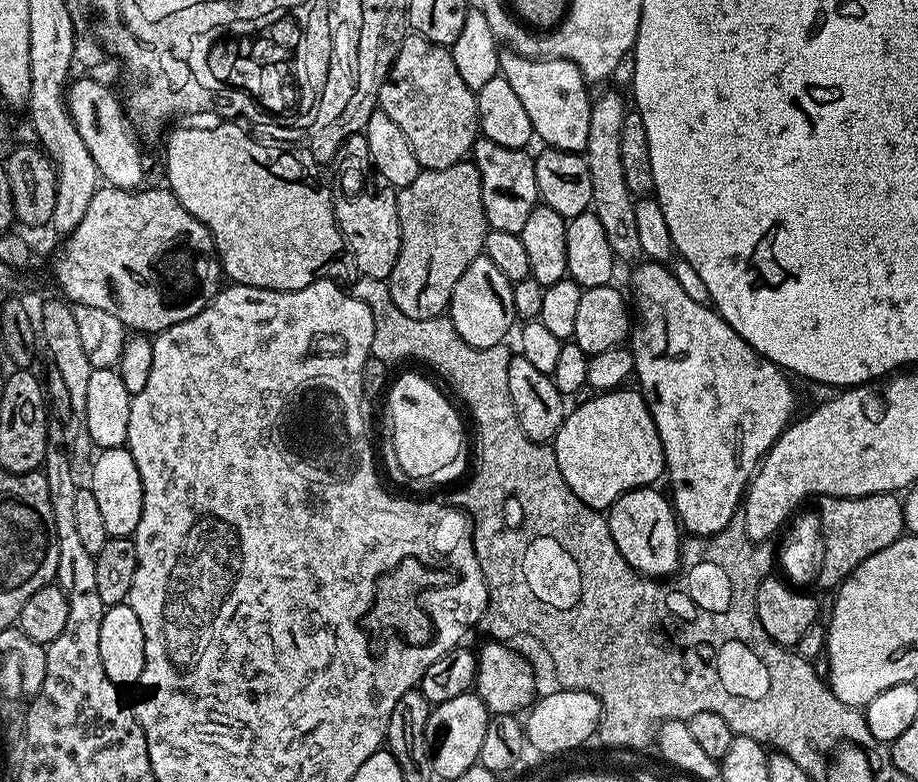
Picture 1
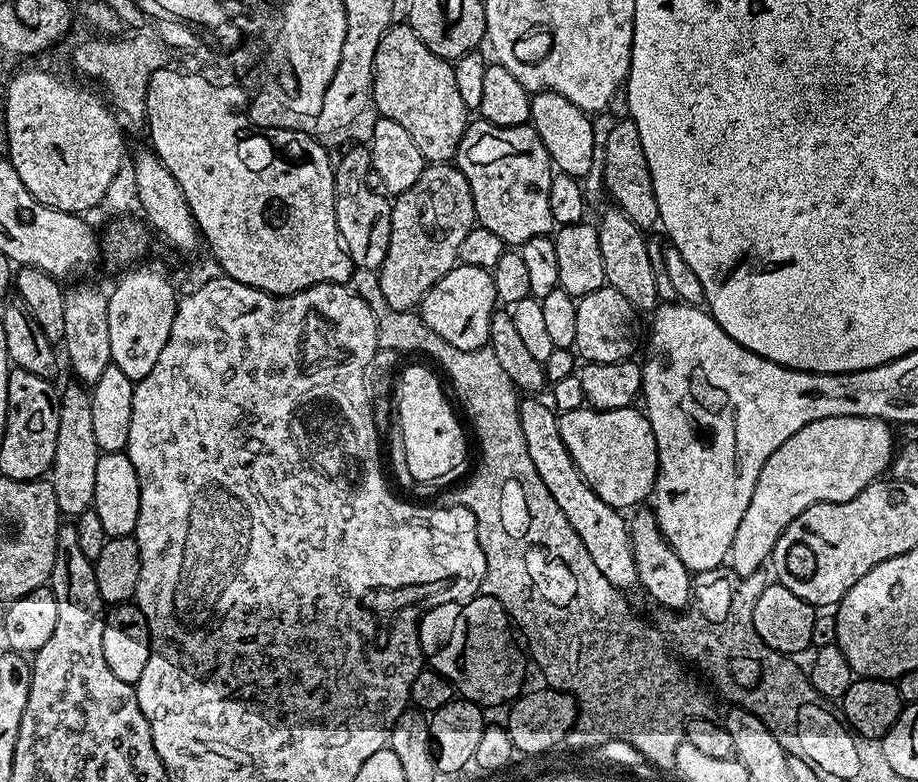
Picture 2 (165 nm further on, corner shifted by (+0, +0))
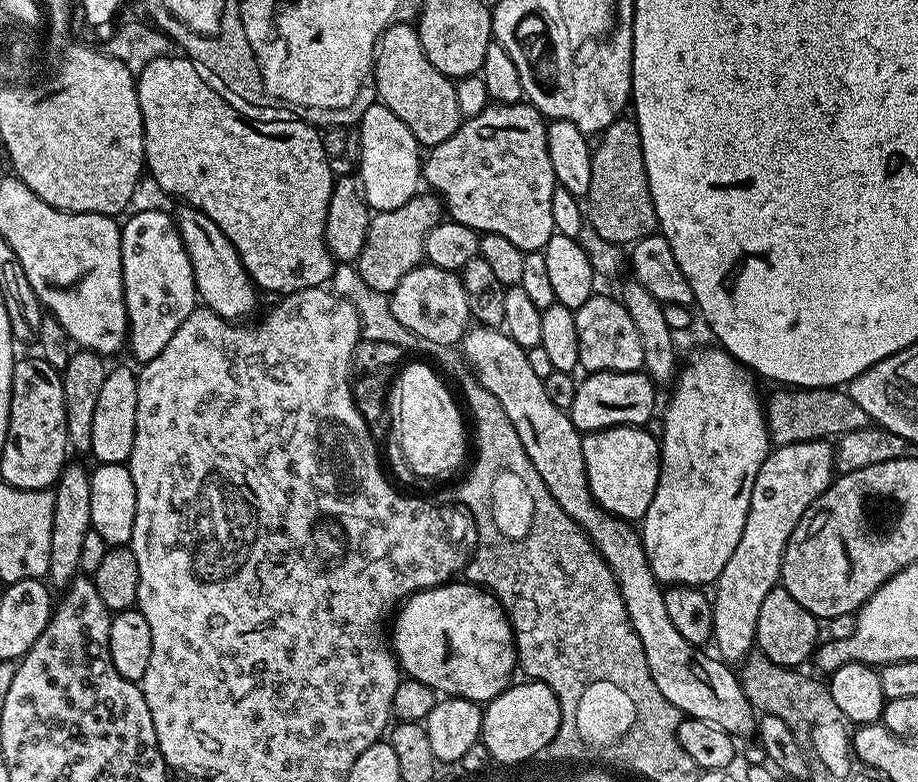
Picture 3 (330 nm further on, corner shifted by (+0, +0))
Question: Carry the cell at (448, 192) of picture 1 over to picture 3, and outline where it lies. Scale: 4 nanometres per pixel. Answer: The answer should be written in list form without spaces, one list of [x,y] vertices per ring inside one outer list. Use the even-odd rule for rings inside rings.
[[[435,194],[424,195],[412,196],[410,202],[398,206],[398,210],[386,210],[373,215],[366,230],[366,246],[362,246],[362,254],[354,261],[366,286],[390,294],[398,286],[398,282],[402,282],[404,275],[424,260],[426,234],[430,234],[430,230],[434,230],[434,226],[442,219],[440,197]]]

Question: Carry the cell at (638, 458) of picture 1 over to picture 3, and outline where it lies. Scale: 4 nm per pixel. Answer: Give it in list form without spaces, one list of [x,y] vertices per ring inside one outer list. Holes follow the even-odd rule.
[[[614,426],[587,433],[582,439],[582,458],[586,462],[588,488],[604,511],[629,522],[643,521],[650,502],[654,502],[654,490],[658,490],[660,477],[660,441],[648,433],[647,427]]]

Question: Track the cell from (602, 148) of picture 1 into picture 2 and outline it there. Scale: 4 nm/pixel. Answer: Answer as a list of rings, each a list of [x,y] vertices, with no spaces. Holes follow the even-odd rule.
[[[608,206],[604,212],[604,217],[598,220],[598,246],[602,250],[602,266],[604,267],[607,287],[618,290],[618,294],[622,294],[622,298],[626,298],[626,302],[630,302],[630,306],[634,306],[637,313],[640,314],[651,313],[658,304],[654,266],[650,262],[650,254],[648,253],[649,241],[644,240],[644,236],[645,233],[642,229],[634,222],[630,222],[630,218],[626,218],[626,214],[615,206]]]

